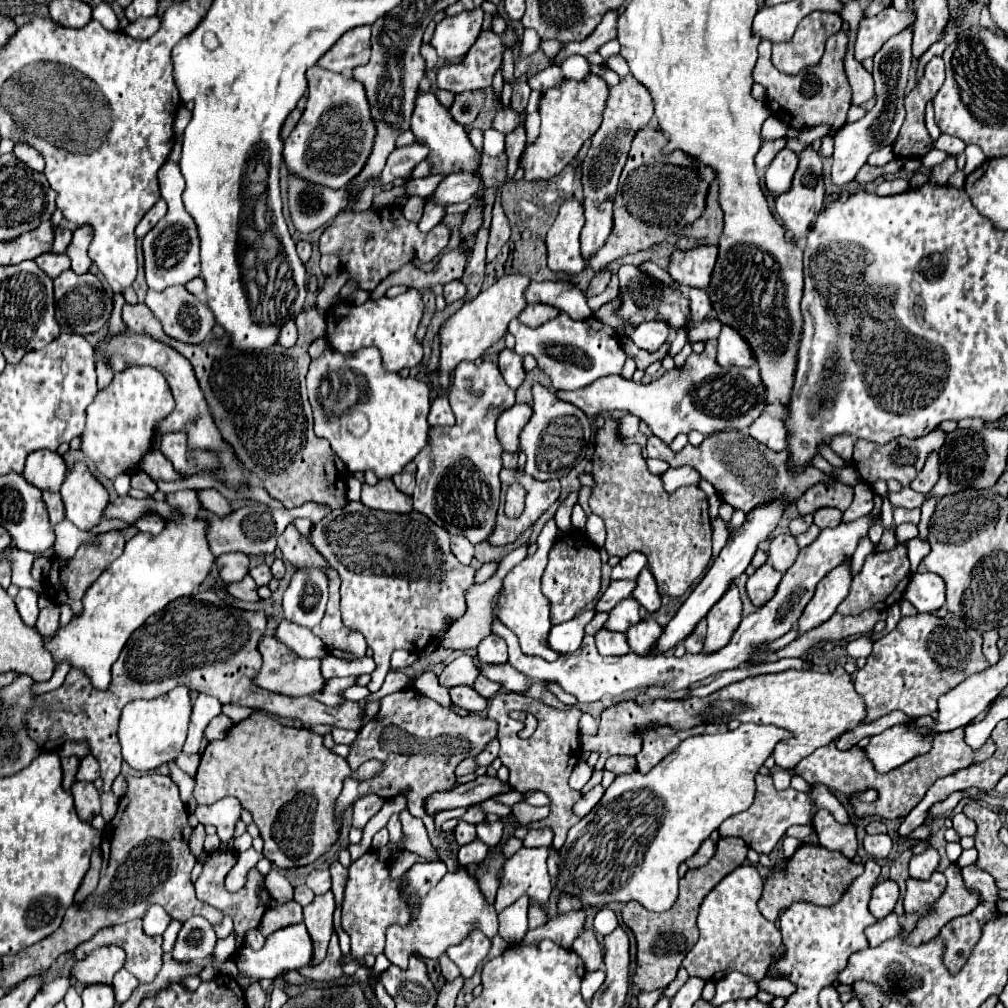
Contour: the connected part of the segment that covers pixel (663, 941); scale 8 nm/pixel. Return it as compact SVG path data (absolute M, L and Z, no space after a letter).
M735 837L719 839L715 857L705 867L689 869L687 875L679 881L679 899L669 911L651 913L637 901L629 901L623 905L621 921L627 925L627 929L633 931L637 941L637 957L635 957L637 965L631 977L633 985L637 985L641 991L655 991L655 989L665 989L675 979L677 969L681 967L681 961L699 939L699 929L695 921L697 921L697 911L701 901L725 875L729 875L733 869L745 863L747 851L749 847L743 839L735 839Z

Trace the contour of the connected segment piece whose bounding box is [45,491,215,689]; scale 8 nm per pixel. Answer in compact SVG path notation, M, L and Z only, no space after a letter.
M167 493L165 503L179 517L175 521L167 519L159 535L137 533L127 541L123 555L87 589L83 615L59 629L55 637L45 643L57 663L69 661L73 667L83 669L97 689L107 689L111 683L111 665L115 657L119 657L127 637L169 601L191 595L213 567L215 555L207 543L207 521L199 517L203 505L197 493Z

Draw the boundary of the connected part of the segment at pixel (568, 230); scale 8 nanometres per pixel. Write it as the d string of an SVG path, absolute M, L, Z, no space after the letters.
M567 199L547 231L545 243L549 251L549 269L575 275L585 269L579 249L579 233L583 229L583 205L579 199Z

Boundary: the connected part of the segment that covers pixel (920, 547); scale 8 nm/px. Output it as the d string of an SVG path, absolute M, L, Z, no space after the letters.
M919 537L911 539L905 543L909 549L909 561L911 561L911 573L917 571L917 565L921 563L921 559L929 553L929 543L927 541L919 541Z

